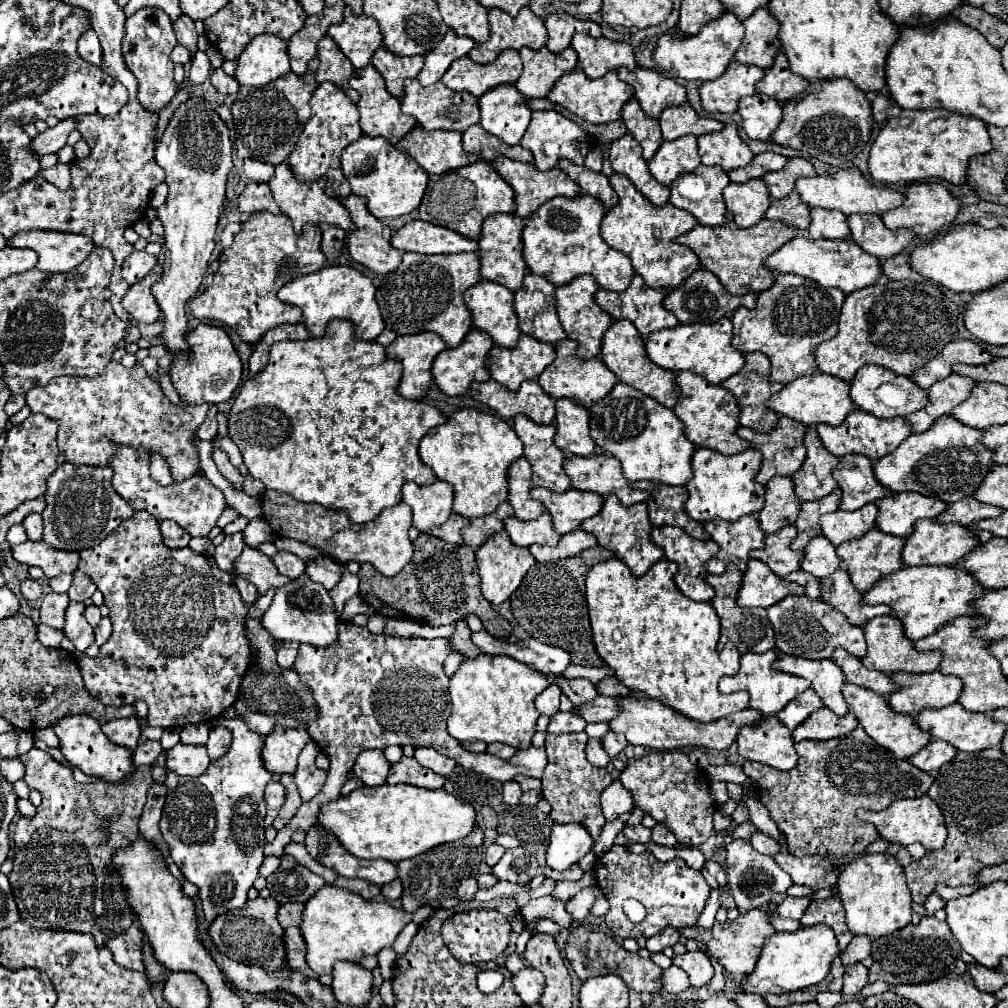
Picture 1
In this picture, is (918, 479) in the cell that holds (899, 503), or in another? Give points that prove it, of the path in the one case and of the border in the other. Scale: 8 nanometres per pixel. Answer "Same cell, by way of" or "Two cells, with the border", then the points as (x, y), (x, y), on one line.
Two cells, with the border (892, 493), (899, 493), (904, 491), (918, 492), (919, 494), (930, 496), (931, 498), (937, 497), (939, 500), (946, 502), (948, 505)

